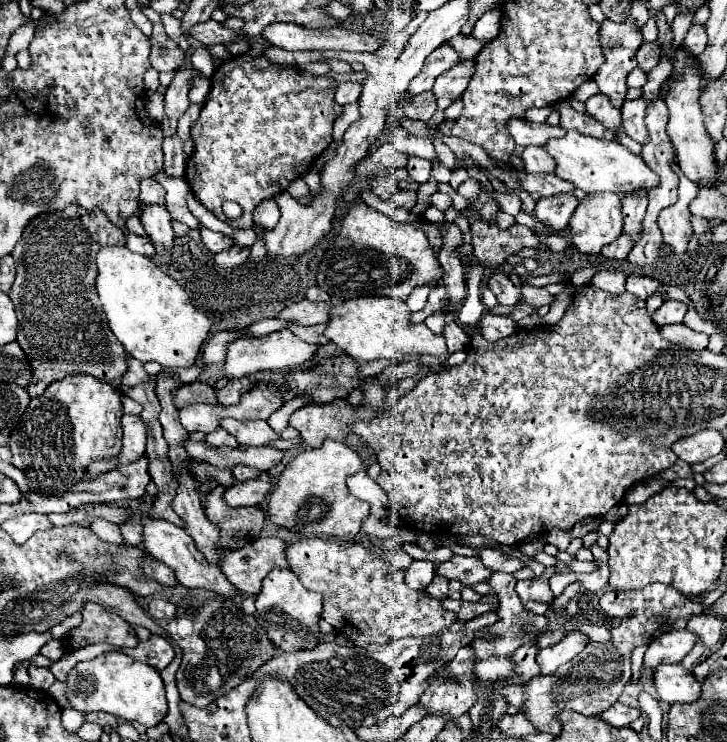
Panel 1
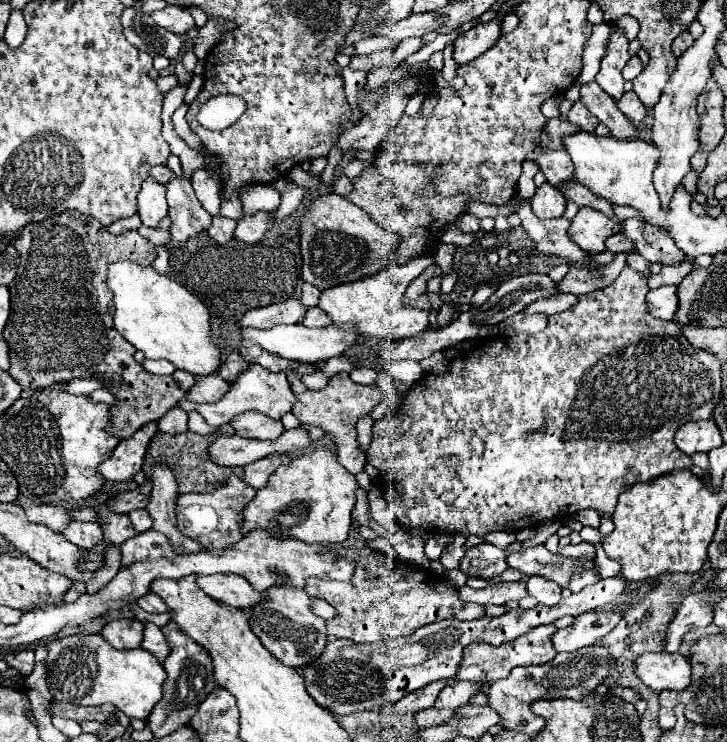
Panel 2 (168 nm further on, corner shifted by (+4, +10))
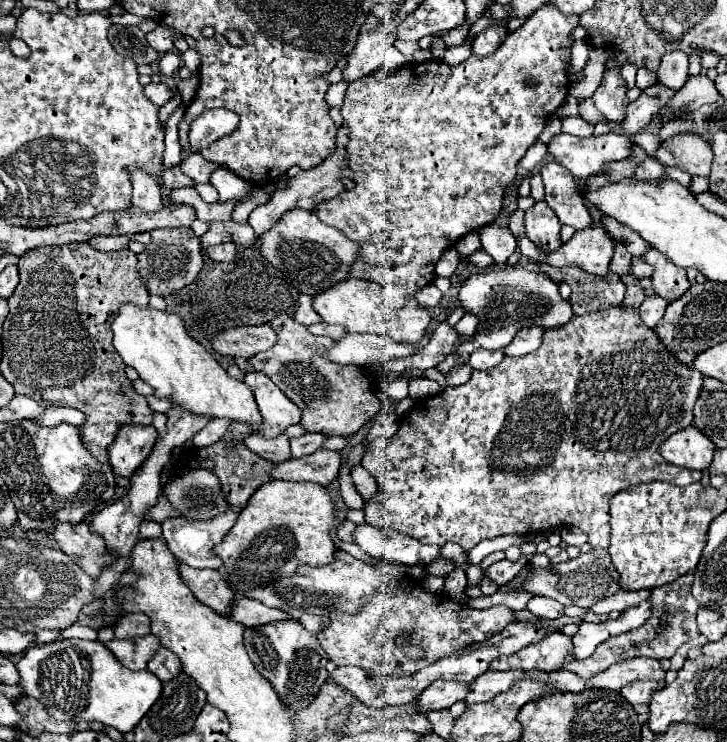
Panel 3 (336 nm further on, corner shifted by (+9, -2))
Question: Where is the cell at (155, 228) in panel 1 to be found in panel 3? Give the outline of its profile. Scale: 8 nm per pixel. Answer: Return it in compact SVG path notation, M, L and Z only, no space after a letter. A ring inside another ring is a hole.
M134 172L132 188L134 188L132 206L138 208L140 212L154 214L164 208L158 182L152 176L146 176L146 172Z

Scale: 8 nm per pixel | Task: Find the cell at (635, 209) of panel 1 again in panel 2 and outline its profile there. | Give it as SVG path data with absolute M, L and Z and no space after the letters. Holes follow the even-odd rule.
M639 218L625 220L623 234L635 242L637 252L649 262L679 266L685 260L683 252L673 244L671 236L665 230L659 232L659 228L653 228Z

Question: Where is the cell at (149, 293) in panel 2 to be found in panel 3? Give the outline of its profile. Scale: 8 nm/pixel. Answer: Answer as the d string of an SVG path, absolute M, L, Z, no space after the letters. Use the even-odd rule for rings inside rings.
M124 302L112 324L114 348L122 356L126 366L132 366L138 376L154 388L158 398L168 396L178 406L186 406L194 414L208 414L212 418L232 418L234 424L224 436L228 446L244 440L252 434L254 426L262 424L260 412L254 404L254 396L244 382L228 376L228 372L216 362L212 352L196 342L184 328L180 314L168 310L154 310L150 306L136 306Z

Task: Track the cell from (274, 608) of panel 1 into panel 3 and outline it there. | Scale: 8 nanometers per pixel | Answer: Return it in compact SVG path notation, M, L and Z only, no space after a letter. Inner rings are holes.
M278 620L272 624L246 628L244 646L256 670L272 682L276 692L282 696L282 702L294 712L306 708L316 698L320 686L328 680L328 656L318 644L316 636L306 630L298 620Z

